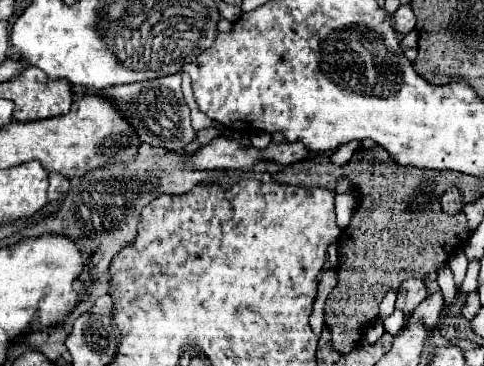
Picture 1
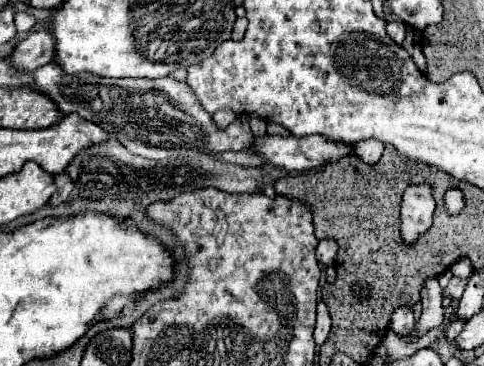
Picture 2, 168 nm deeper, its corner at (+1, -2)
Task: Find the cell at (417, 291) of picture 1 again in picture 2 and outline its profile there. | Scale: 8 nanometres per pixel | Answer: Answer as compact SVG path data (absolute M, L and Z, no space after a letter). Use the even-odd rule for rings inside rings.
M406 305L396 307L396 311L392 313L392 321L390 321L390 329L398 335L408 335L414 327L416 319L414 319L414 311Z

